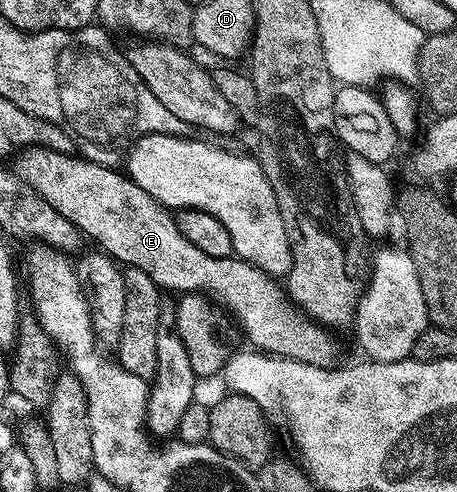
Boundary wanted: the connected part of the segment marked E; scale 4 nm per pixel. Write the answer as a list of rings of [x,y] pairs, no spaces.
[[[32,148],[18,159],[17,174],[61,217],[65,217],[72,228],[84,231],[92,239],[94,246],[108,253],[119,265],[136,267],[141,273],[149,273],[153,281],[164,292],[199,293],[199,259],[203,259],[201,249],[192,245],[186,237],[181,237],[181,229],[175,224],[175,215],[162,203],[157,202],[141,185],[137,185],[126,174],[114,171],[103,163],[94,163],[91,159],[74,159],[76,156],[61,151],[46,151],[43,148]]]

